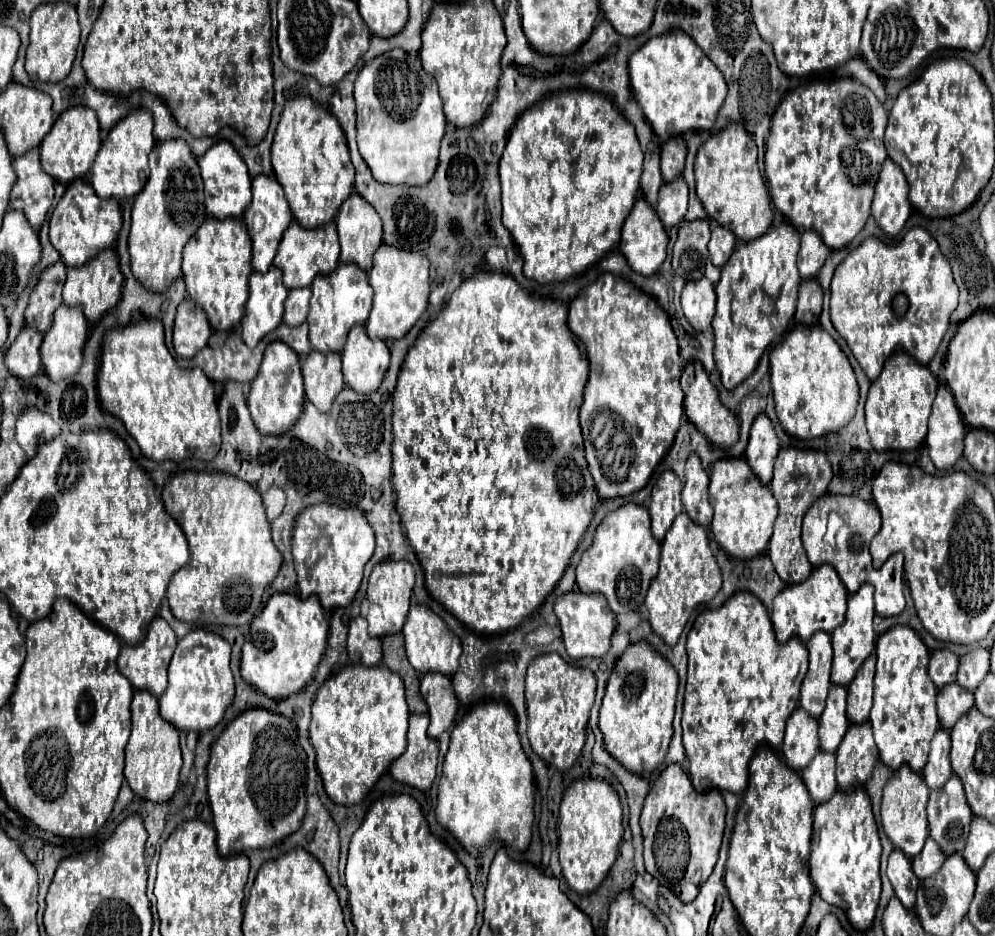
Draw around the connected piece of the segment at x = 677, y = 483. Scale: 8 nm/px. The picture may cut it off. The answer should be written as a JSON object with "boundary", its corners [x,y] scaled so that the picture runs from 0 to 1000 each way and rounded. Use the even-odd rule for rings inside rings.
{"boundary":[[[674,502],[666,504],[656,521],[652,549],[654,549],[654,568],[660,577],[666,577],[666,573],[672,566],[672,562],[676,560],[678,551],[686,547],[684,521],[686,521],[684,513]]]}

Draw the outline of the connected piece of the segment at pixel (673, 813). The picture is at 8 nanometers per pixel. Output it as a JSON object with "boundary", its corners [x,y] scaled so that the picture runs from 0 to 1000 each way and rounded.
{"boundary":[[[682,816],[670,818],[648,853],[644,868],[646,919],[650,932],[670,947],[682,962],[694,964],[721,921],[729,887],[729,857],[723,844],[701,848]]]}

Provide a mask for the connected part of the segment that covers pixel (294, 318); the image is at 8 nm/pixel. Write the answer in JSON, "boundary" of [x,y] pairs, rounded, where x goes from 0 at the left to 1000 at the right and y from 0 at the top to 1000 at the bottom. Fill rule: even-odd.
{"boundary":[[[311,308],[290,310],[290,316],[288,316],[288,323],[286,323],[286,335],[284,335],[284,344],[288,348],[301,348],[309,342],[311,318],[313,318]]]}

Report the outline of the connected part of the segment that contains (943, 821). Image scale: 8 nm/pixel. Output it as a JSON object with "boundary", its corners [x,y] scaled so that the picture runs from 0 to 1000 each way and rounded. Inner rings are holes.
{"boundary":[[[956,829],[946,844],[936,846],[932,857],[932,870],[934,891],[944,902],[944,906],[952,915],[968,910],[978,868],[970,855],[968,838],[962,829]]]}

